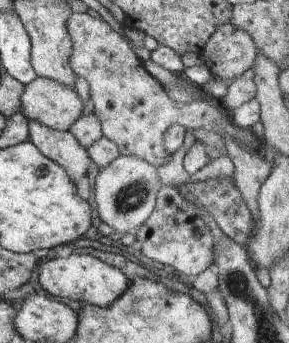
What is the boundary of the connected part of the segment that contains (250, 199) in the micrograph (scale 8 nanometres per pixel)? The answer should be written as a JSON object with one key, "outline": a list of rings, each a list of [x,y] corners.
{"outline":[[[221,132],[220,134],[224,139],[226,152],[234,164],[234,184],[243,195],[245,204],[251,210],[252,219],[256,224],[259,224],[257,197],[261,185],[271,174],[270,163],[264,158],[262,151],[244,150],[233,136],[230,136],[227,132]]]}

